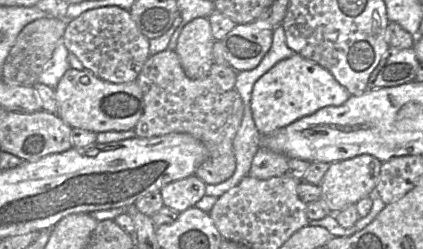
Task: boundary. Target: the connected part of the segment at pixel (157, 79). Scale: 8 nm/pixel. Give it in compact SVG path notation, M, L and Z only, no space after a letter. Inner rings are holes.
M175 50L150 55L136 82L141 88L144 101L143 113L133 129L136 137L190 134L200 140L207 150L207 158L196 169L195 176L207 185L222 183L234 174L236 159L232 143L244 113L243 101L235 89L220 91L209 75L202 79L188 78Z

